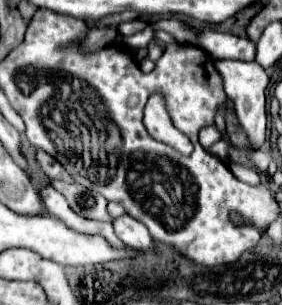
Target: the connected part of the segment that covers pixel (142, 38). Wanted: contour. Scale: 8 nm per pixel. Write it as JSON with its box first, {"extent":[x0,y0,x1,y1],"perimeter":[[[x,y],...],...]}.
{"extent":[128,25,154,49],"perimeter":[[[146,25],[142,31],[134,33],[128,41],[130,41],[132,49],[140,49],[140,47],[146,47],[146,45],[148,45],[150,37],[154,37],[154,29],[152,29],[152,25]]]}

